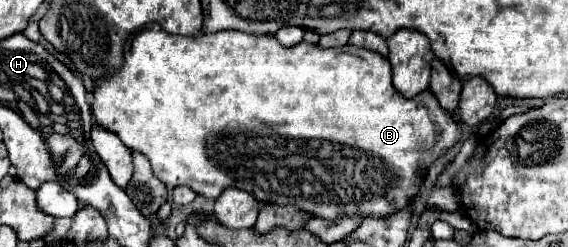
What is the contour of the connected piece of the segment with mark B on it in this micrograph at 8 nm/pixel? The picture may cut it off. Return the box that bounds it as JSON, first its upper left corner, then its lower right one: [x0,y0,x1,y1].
[92,24,462,220]

